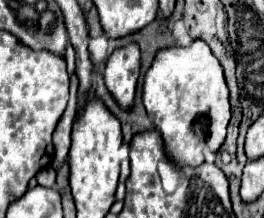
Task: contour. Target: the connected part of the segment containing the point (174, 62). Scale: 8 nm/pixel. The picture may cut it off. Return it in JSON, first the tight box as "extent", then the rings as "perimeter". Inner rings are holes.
{"extent":[142,40,230,168],"perimeter":[[[194,40],[188,48],[174,46],[160,50],[146,72],[142,102],[164,140],[168,160],[178,168],[200,166],[206,160],[206,150],[218,152],[224,144],[230,122],[228,86],[222,66],[206,42]]]}

